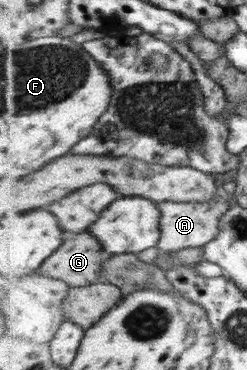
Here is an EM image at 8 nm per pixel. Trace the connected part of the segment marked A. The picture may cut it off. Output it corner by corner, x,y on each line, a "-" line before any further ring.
219,190
219,197
211,203
186,203
163,201
159,203
160,242
157,249
161,252
179,252
187,248
203,248
209,245
220,234
220,220
229,212
229,202
226,191

